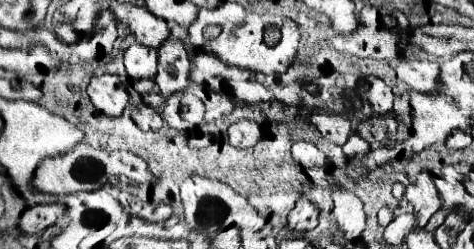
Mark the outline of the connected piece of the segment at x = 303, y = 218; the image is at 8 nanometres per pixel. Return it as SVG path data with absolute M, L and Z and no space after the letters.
M303 197L297 201L295 209L289 213L287 227L291 231L301 231L301 233L311 231L313 227L317 227L317 215L319 215L319 211Z

